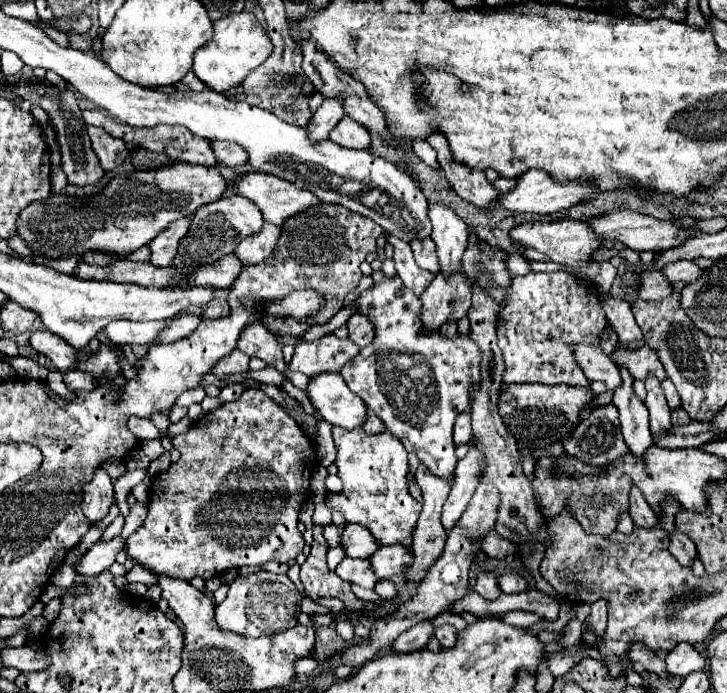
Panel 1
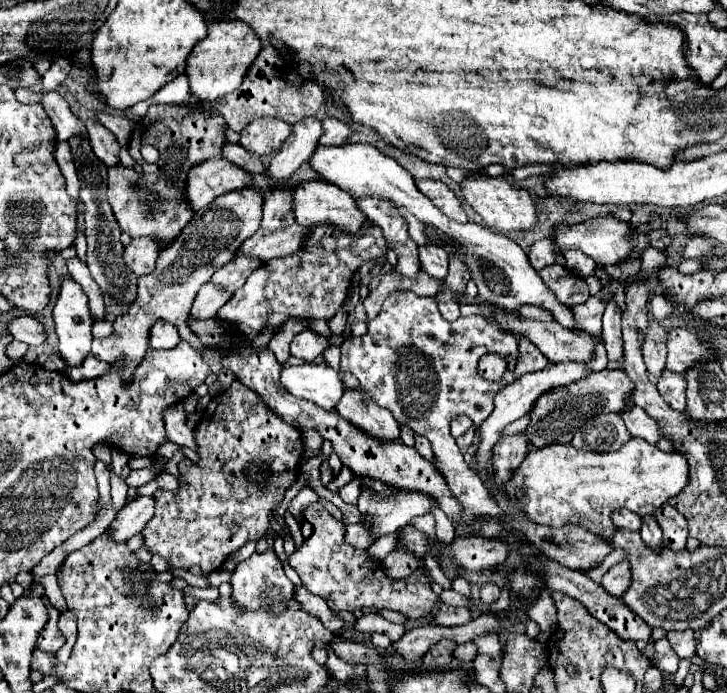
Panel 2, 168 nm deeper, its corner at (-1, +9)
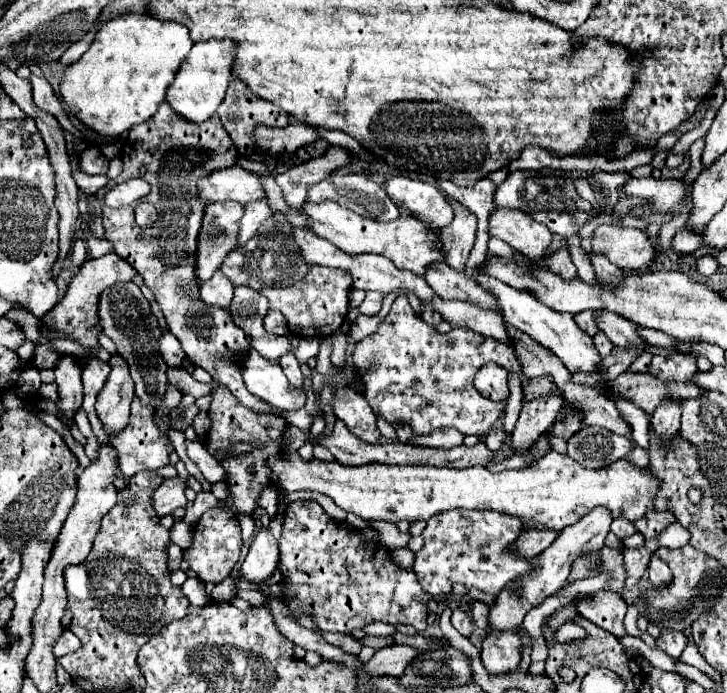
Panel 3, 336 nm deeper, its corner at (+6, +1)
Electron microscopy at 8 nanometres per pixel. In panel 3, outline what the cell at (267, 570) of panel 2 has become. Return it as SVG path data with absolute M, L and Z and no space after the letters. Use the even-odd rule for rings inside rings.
M260 528L254 534L248 556L240 566L240 578L260 584L272 576L276 564L278 564L278 540L270 534L270 528Z

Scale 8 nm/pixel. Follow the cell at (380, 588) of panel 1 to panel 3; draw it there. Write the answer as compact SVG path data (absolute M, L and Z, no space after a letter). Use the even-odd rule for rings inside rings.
M396 548L392 550L392 556L394 556L394 562L400 564L402 568L412 568L414 564L414 552L408 548Z

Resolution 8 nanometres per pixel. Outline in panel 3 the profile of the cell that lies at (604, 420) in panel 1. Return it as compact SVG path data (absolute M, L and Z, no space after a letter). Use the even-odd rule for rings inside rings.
M586 426L586 428L578 430L578 434L574 434L574 438L568 440L568 456L586 468L610 466L610 462L624 458L632 448L634 448L634 444L628 438L610 434L610 430L598 430L598 426Z

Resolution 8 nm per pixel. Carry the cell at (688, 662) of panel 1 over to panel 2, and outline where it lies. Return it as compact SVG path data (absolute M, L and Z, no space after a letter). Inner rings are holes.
M683 630L683 632L667 632L667 640L673 646L675 654L679 658L693 658L697 654L697 642L695 642L695 634L693 630Z

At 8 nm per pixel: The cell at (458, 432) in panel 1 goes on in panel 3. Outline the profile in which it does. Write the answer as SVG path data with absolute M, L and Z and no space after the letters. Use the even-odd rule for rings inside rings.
M442 428L442 430L434 430L426 436L414 436L408 440L408 444L414 444L414 446L438 446L438 448L454 448L454 446L460 446L464 440L464 434L454 430L454 428Z

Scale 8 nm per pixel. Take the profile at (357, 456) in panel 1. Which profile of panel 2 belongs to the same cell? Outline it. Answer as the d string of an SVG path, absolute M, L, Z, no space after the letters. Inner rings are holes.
M363 390L345 392L335 410L347 422L353 422L353 426L365 430L365 434L373 434L373 438L399 440L399 422L389 410L377 406Z

